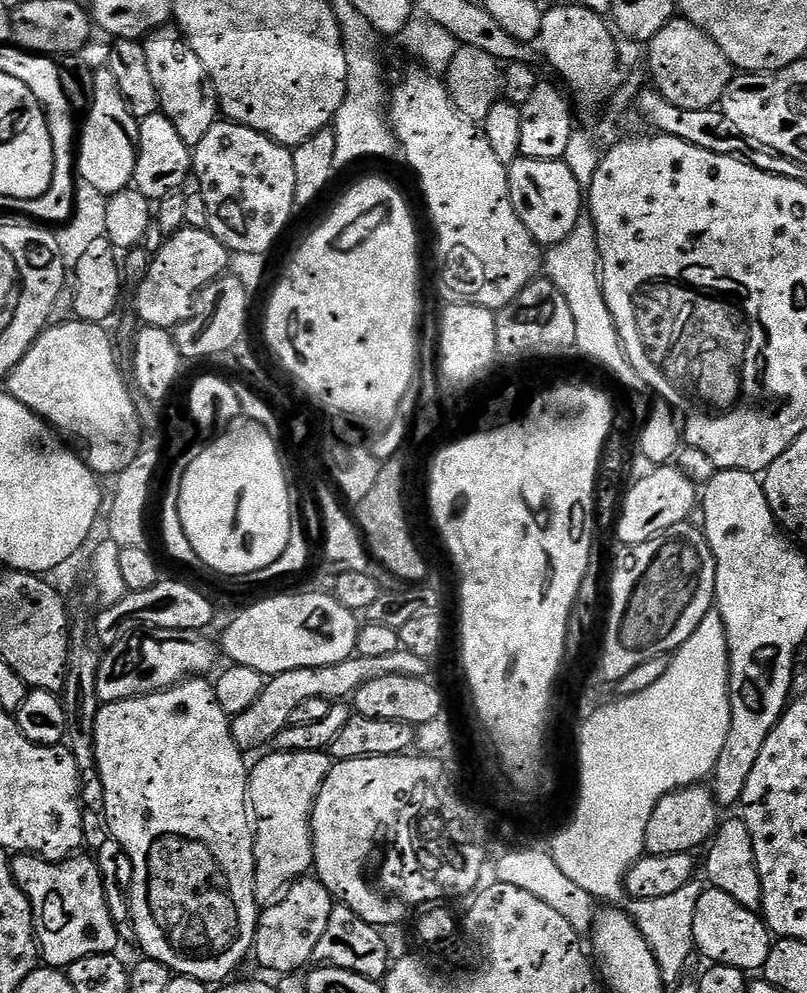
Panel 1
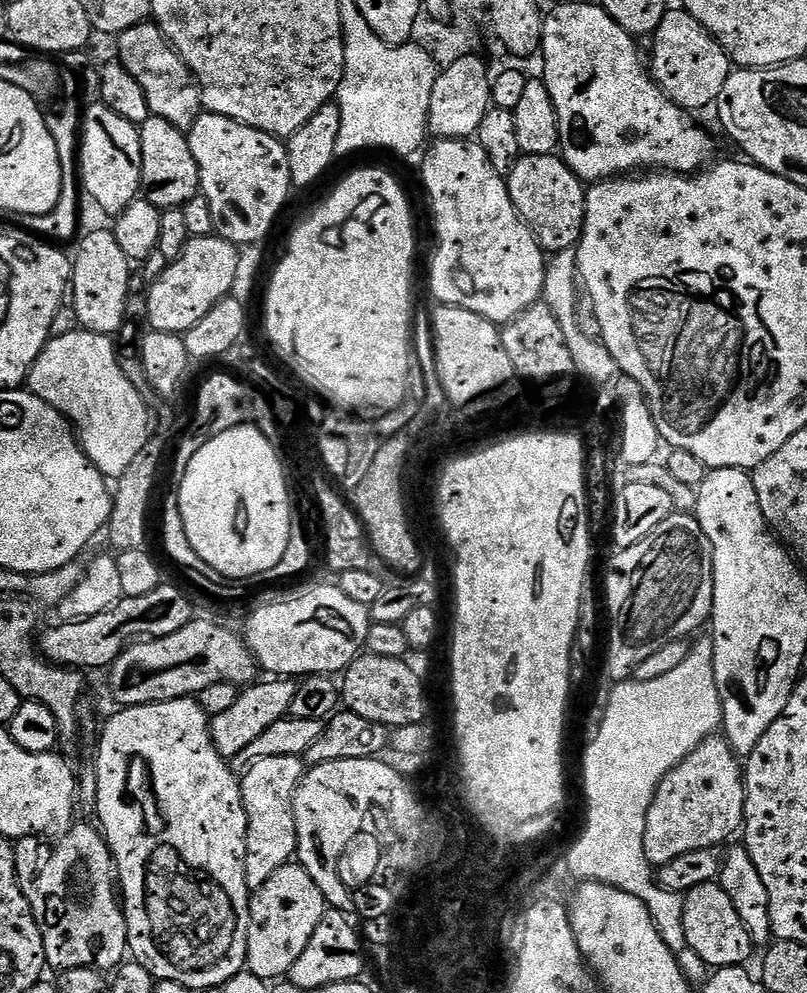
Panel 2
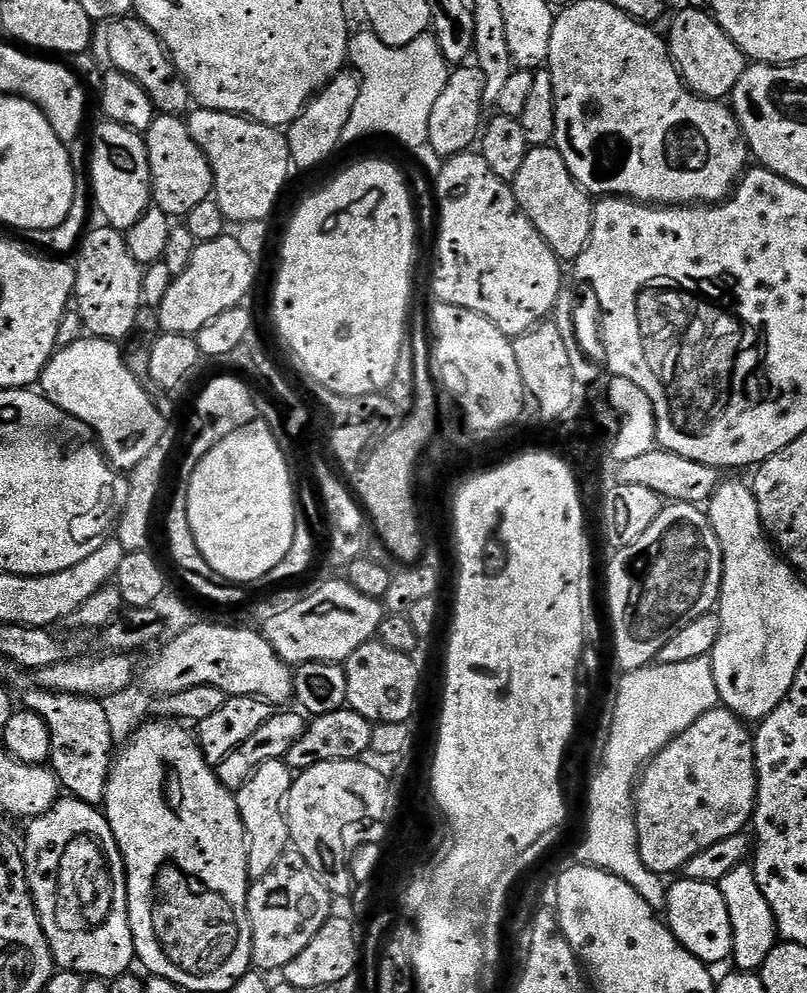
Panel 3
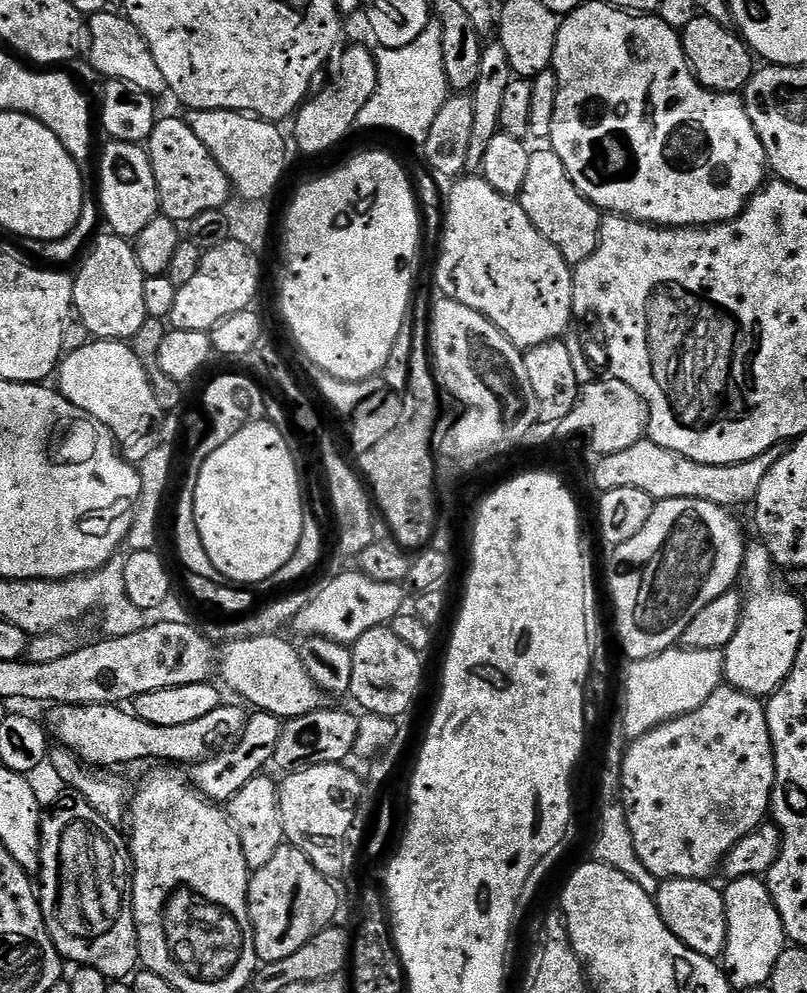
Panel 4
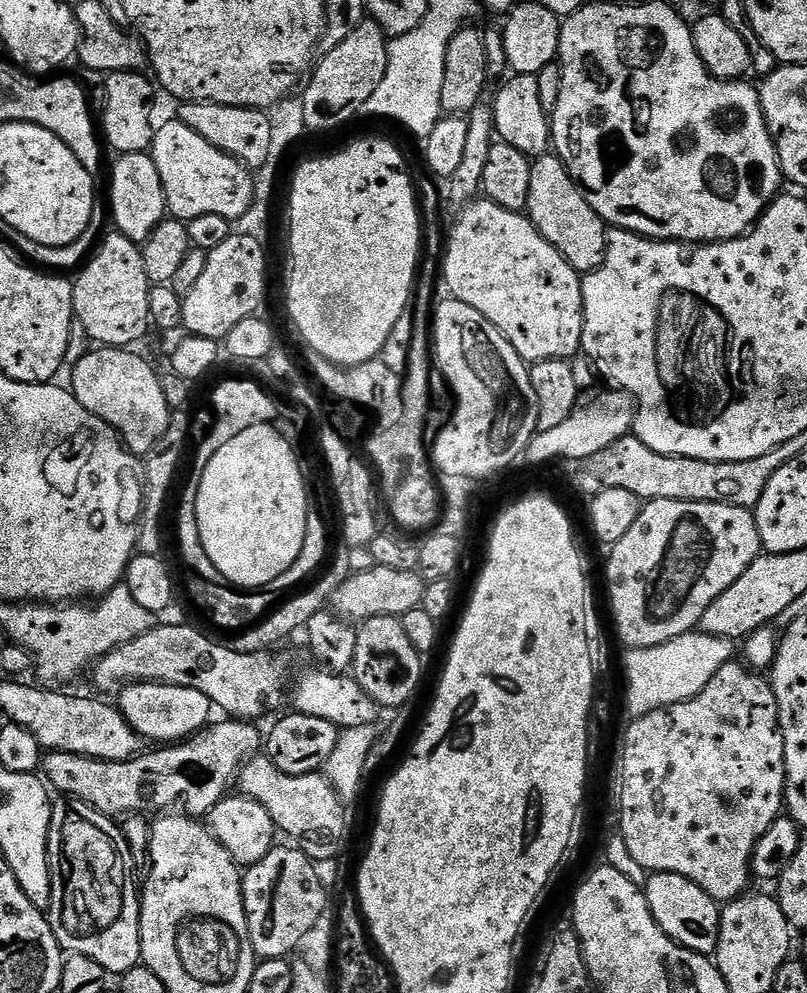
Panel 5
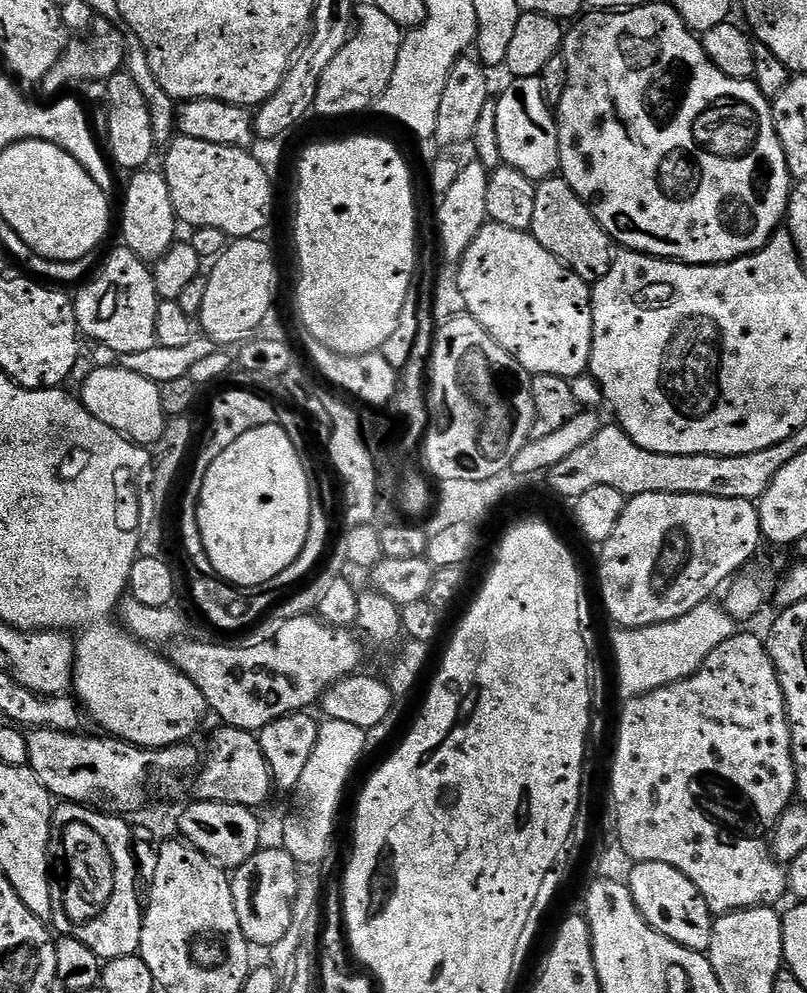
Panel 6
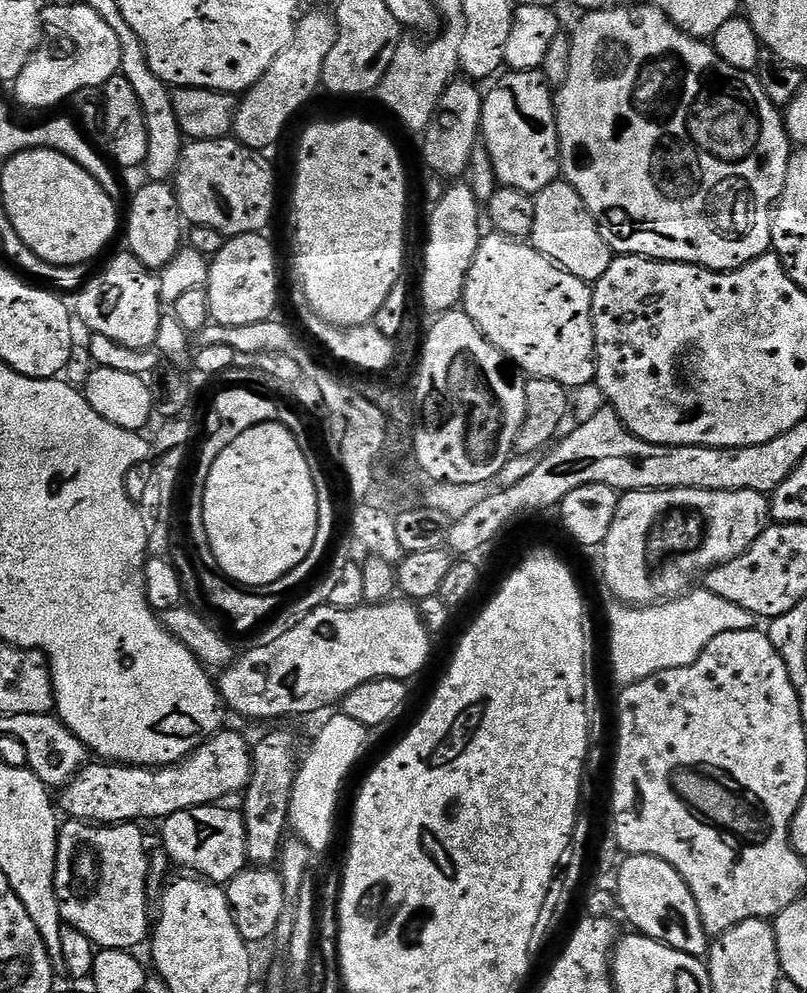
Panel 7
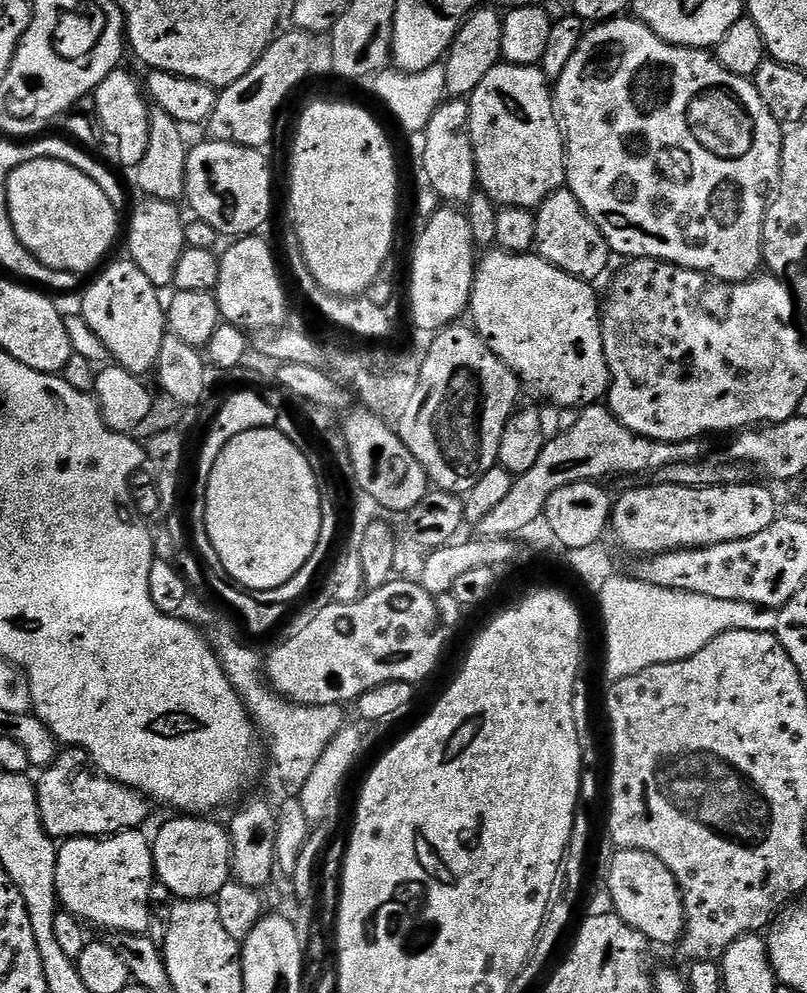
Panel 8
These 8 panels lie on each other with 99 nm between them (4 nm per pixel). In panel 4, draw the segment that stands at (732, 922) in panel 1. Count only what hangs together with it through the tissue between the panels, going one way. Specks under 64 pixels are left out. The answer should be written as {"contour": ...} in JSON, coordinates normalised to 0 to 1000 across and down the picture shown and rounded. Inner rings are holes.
{"contour":[[[824,886],[810,900],[813,915],[825,933],[855,957],[891,968],[900,953],[897,900],[877,886]]]}

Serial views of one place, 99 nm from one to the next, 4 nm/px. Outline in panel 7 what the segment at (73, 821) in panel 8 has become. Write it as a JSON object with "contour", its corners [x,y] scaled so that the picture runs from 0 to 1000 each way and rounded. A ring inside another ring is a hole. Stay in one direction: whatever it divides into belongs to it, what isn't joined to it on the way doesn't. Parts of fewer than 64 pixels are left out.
{"contour":[[[283,736],[269,737],[234,761],[228,762],[223,768],[201,773],[170,773],[138,767],[112,767],[100,773],[97,780],[73,799],[73,813],[78,821],[81,818],[81,823],[102,826],[105,830],[133,832],[178,826],[202,828],[206,823],[221,820],[226,816],[268,812],[278,808],[281,802],[296,803],[306,795],[312,782],[312,753],[295,738]]]}

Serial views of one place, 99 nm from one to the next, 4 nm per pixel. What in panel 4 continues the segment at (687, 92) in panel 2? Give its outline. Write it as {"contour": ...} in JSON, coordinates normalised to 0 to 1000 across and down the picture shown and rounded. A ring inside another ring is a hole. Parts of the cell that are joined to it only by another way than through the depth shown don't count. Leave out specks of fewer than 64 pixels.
{"contour":[[[865,14],[846,28],[845,39],[853,65],[870,88],[882,93],[921,94],[934,72],[934,53],[903,25],[891,24],[885,18]]]}

